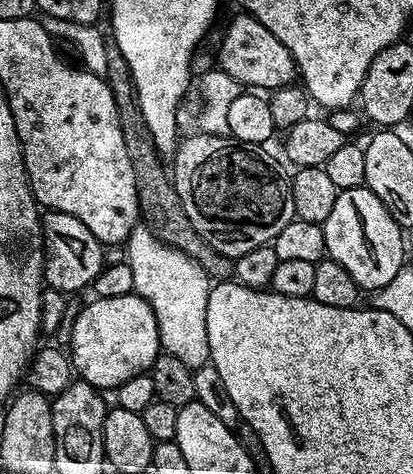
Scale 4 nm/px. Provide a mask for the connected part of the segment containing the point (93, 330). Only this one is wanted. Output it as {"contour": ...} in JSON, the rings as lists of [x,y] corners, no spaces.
{"contour":[[[136,292],[126,295],[118,295],[115,299],[102,299],[96,297],[76,317],[72,325],[72,349],[70,348],[70,360],[73,370],[78,374],[79,380],[90,383],[101,391],[114,391],[126,379],[134,379],[134,375],[148,373],[152,368],[154,359],[159,357],[160,336],[158,335],[158,323],[154,319],[154,311],[146,299],[142,299]]]}

